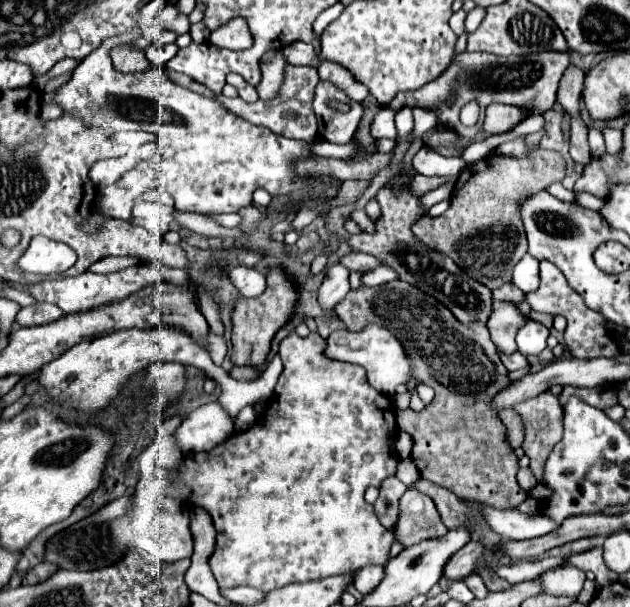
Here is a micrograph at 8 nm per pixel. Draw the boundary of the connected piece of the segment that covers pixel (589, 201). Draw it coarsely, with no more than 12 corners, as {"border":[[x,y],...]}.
{"border":[[577,192],[576,203],[599,211],[605,201],[585,192]]}

